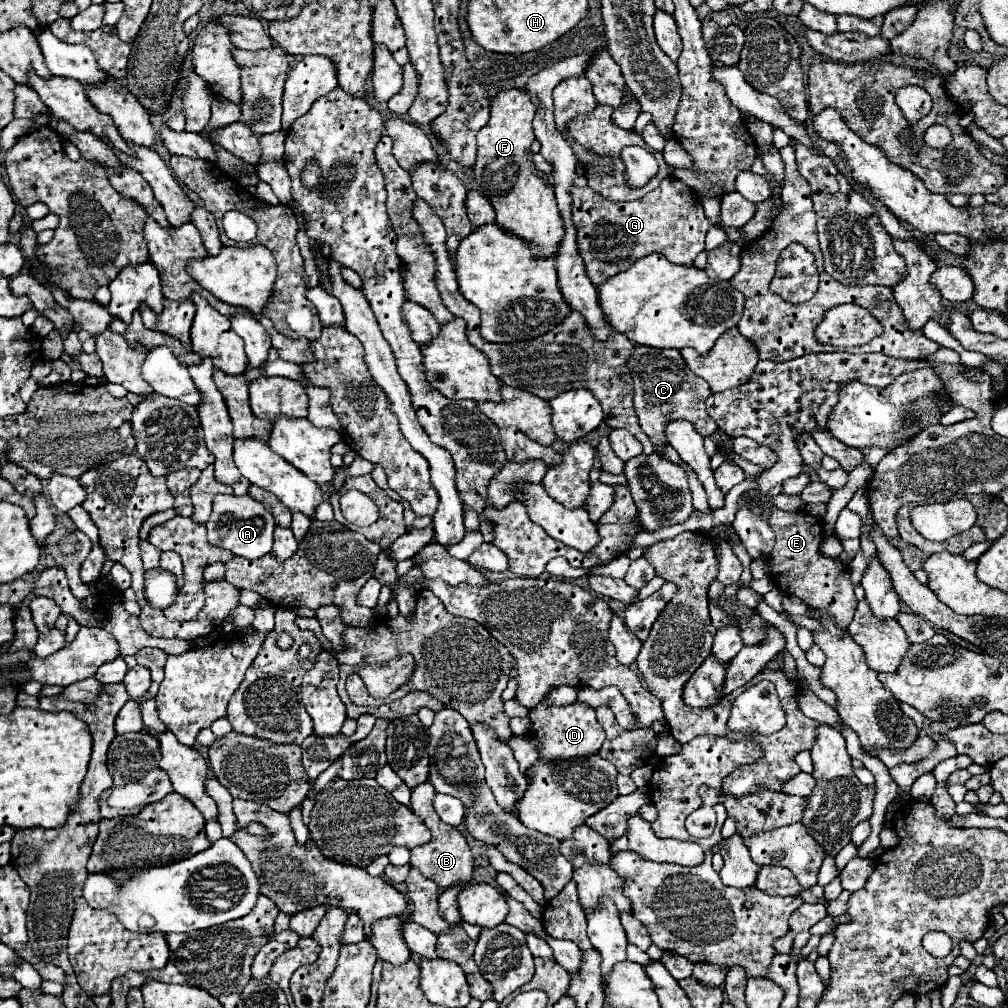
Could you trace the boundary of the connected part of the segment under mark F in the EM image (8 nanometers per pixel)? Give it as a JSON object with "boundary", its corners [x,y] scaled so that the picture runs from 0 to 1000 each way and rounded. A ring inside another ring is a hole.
{"boundary":[[[508,88],[496,90],[486,102],[486,120],[472,134],[474,136],[474,156],[470,162],[472,188],[480,191],[490,209],[492,221],[496,225],[522,241],[526,241],[534,257],[552,255],[554,245],[560,237],[560,219],[554,209],[550,186],[530,168],[526,144],[530,140],[528,118],[532,106],[524,98],[522,90]]]}

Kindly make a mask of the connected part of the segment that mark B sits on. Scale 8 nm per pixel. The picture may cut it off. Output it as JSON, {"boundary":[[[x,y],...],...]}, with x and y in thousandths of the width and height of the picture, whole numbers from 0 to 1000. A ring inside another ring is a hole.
{"boundary":[[[421,777],[417,781],[413,781],[409,785],[409,795],[407,795],[407,803],[409,807],[413,807],[419,816],[427,822],[429,832],[423,838],[417,838],[413,842],[409,842],[409,852],[407,858],[417,862],[417,866],[421,866],[425,872],[429,872],[435,878],[435,886],[442,884],[444,880],[450,878],[462,878],[468,874],[468,862],[470,862],[470,852],[466,846],[466,840],[462,836],[462,832],[458,830],[458,826],[452,820],[444,820],[431,805],[429,801],[429,793],[431,793],[433,785],[429,781],[429,777]]]}

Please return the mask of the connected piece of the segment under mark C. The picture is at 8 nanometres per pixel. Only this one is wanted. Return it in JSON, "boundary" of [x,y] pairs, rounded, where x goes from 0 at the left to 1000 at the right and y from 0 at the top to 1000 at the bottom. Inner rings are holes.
{"boundary":[[[633,342],[625,356],[625,368],[629,376],[629,404],[635,416],[635,424],[645,434],[653,451],[659,451],[659,443],[663,441],[659,426],[665,418],[685,418],[696,434],[708,432],[712,428],[712,422],[708,420],[708,416],[704,416],[700,408],[700,396],[706,392],[706,388],[698,376],[687,372],[675,348]]]}

